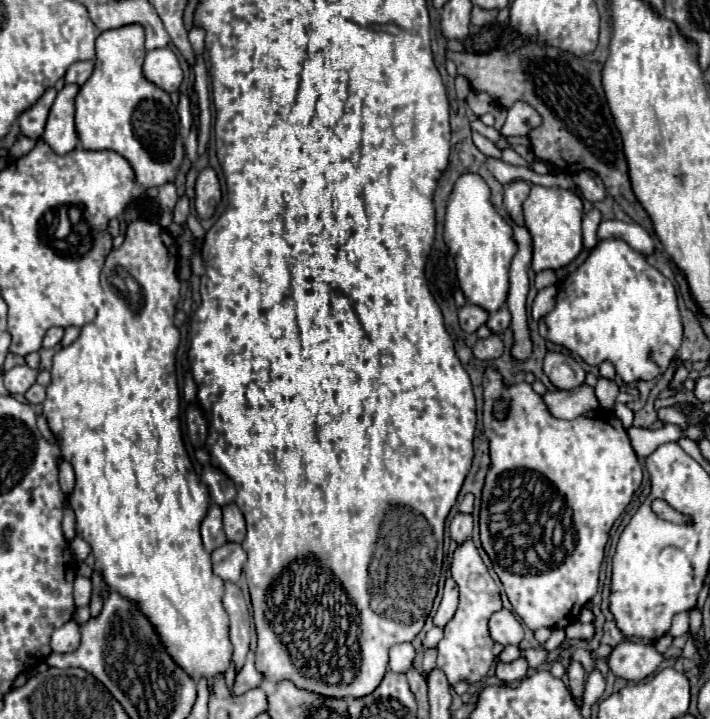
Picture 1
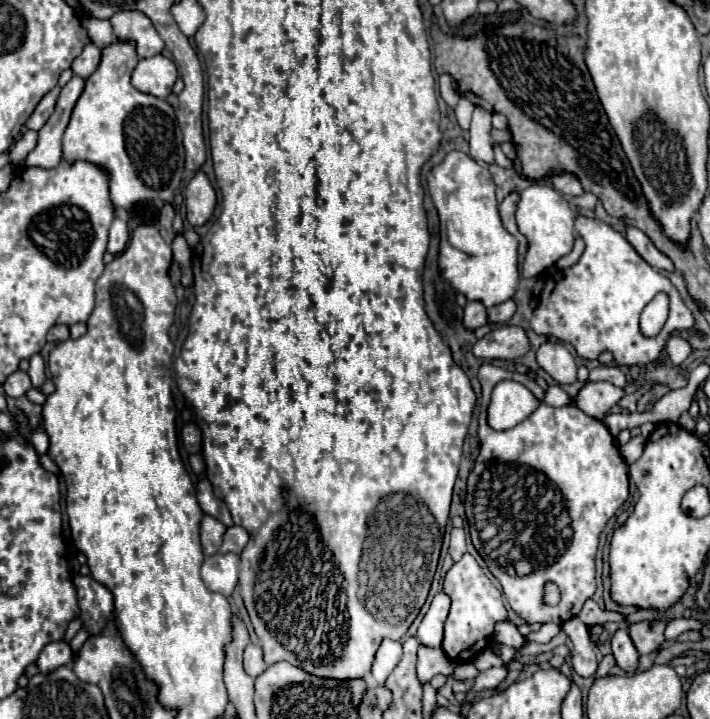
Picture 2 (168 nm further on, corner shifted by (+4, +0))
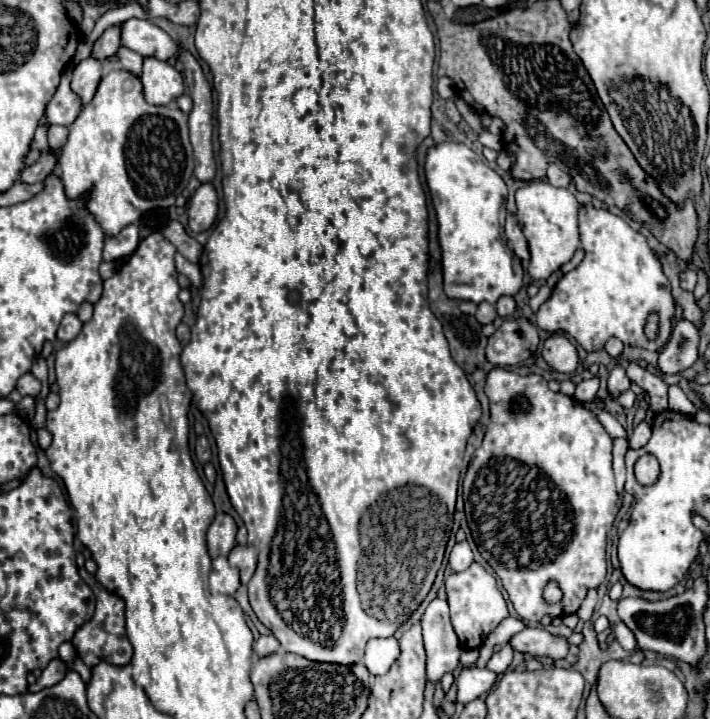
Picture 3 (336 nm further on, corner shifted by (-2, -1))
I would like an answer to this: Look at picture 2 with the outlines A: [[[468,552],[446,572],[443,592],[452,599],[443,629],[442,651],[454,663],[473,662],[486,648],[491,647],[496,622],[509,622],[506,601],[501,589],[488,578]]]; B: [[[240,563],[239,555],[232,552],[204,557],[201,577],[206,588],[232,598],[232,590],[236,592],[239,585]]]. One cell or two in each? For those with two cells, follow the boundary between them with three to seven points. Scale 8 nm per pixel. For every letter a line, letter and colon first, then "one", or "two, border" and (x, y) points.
A: one
B: one

